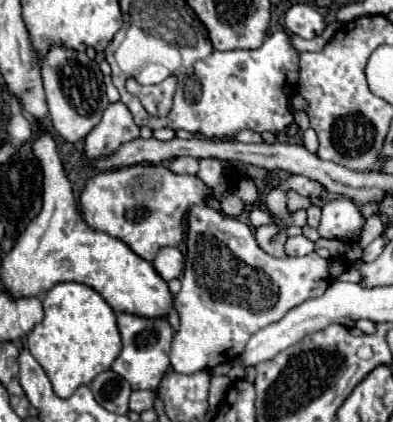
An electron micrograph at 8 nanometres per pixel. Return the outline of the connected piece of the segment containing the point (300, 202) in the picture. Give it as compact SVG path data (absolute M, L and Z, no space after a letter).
M289 192L287 198L287 208L291 211L307 209L311 205L311 198L300 196L296 192Z

